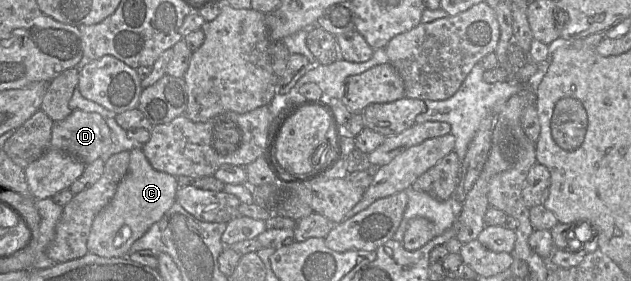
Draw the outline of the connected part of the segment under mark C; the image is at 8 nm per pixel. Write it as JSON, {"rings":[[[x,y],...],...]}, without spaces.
{"rings":[[[140,148],[130,151],[126,174],[112,200],[95,216],[87,240],[89,253],[100,257],[126,257],[132,244],[142,237],[176,201],[176,177],[155,170]]]}

